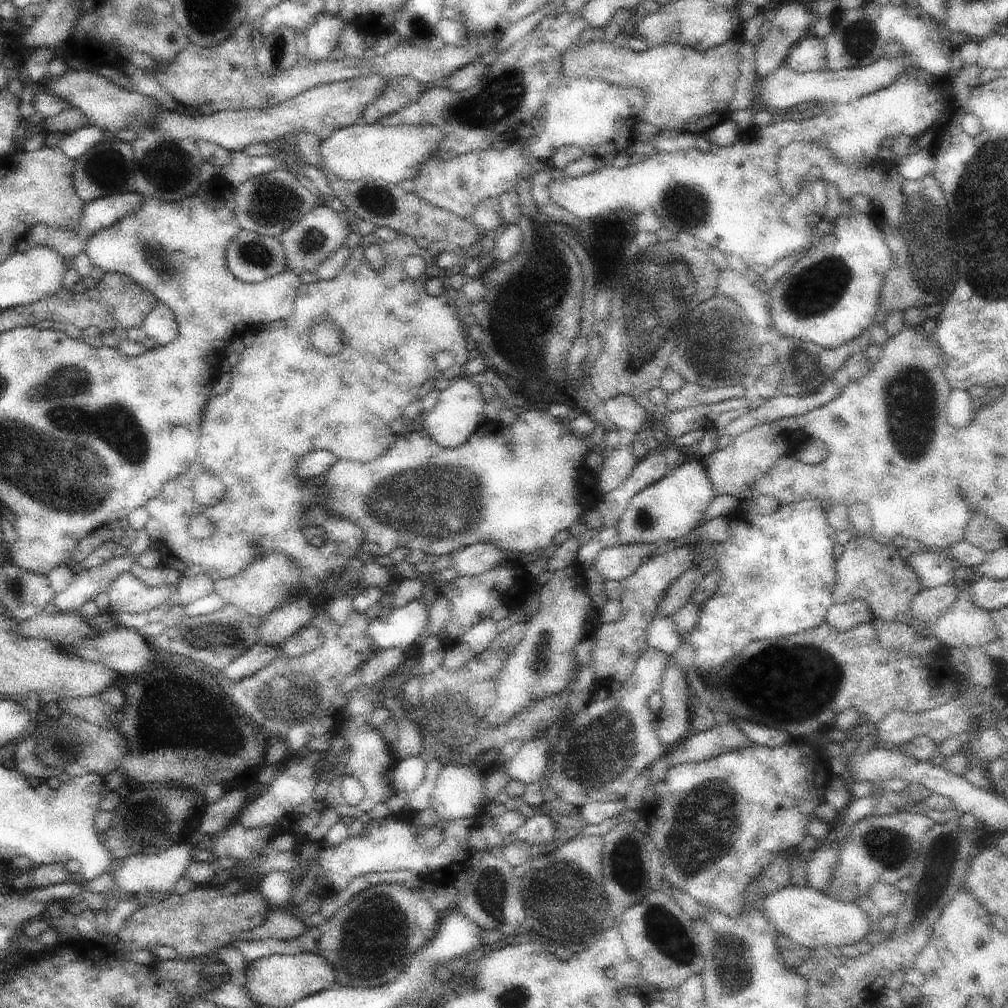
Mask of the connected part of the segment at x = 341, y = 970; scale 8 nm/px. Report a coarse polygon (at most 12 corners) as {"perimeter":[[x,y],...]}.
{"perimeter":[[371,886],[301,938],[235,940],[247,968],[319,954],[337,986],[393,982],[435,938],[421,890]]}

